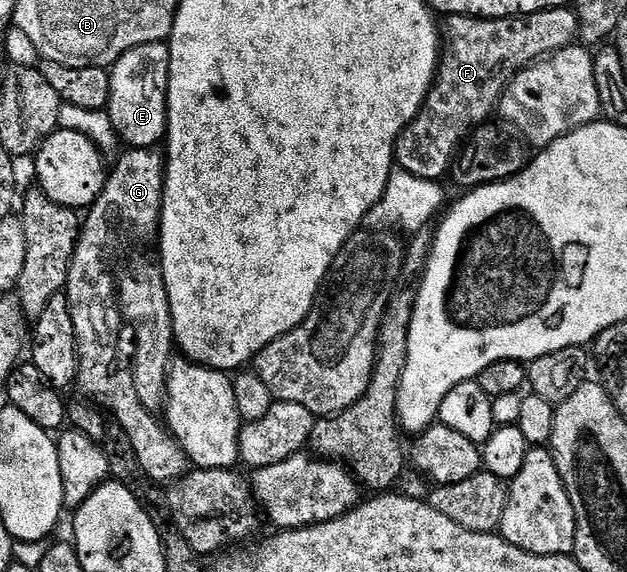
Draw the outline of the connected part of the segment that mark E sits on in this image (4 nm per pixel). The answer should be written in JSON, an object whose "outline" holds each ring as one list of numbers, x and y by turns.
{"outline":[[166,43,135,47,110,68,110,100,107,113,116,137,133,150,156,147,166,137,168,48]]}

